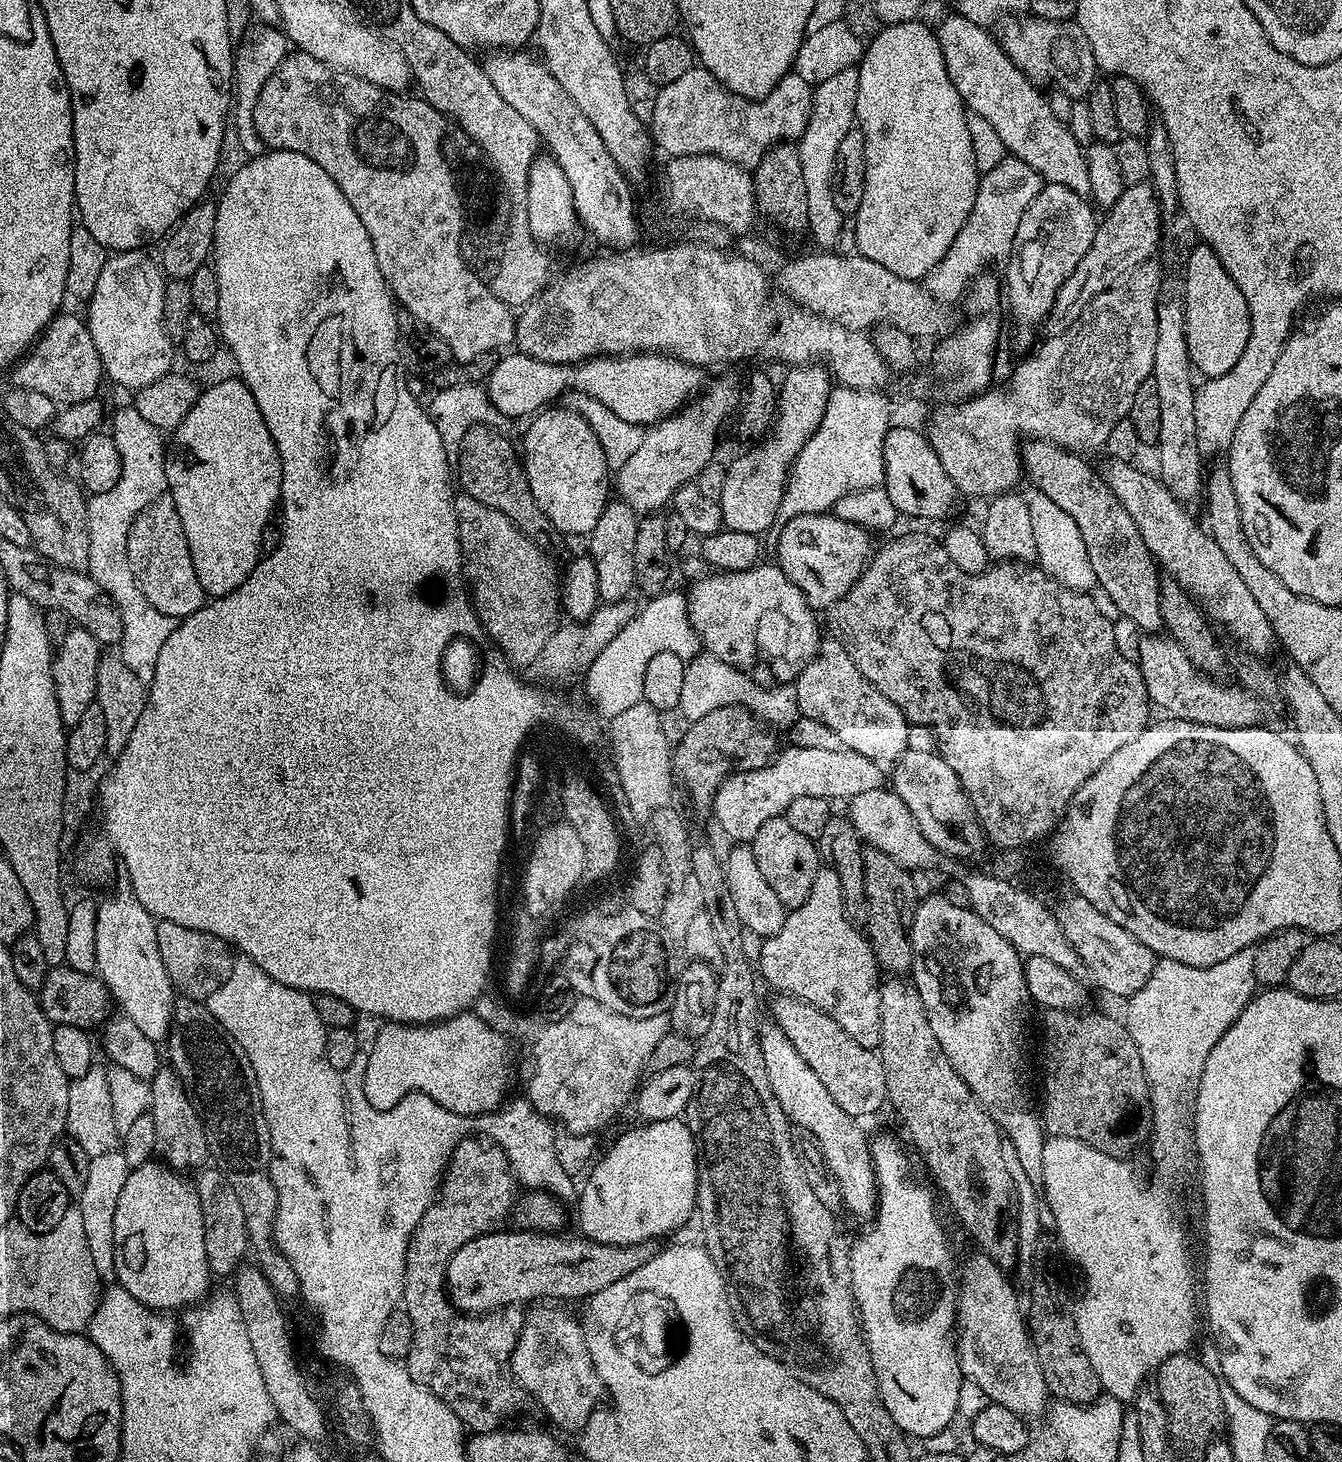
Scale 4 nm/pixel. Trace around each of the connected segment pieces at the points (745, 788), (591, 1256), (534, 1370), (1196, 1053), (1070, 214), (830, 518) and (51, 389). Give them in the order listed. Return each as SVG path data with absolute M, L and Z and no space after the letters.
M788 746L790 751L798 752L796 766L786 766L786 770L780 770L782 774L794 774L794 776L772 776L772 763L769 761L763 767L750 771L733 772L723 780L721 786L716 789L710 805L711 812L721 830L734 842L747 841L758 832L762 824L772 817L783 815L790 802L801 796L820 797L820 748L802 748Z
M497 1230L494 1232L487 1232L485 1236L474 1238L470 1242L466 1242L466 1246L462 1246L462 1250L454 1252L453 1256L450 1258L448 1268L445 1270L447 1293L453 1307L455 1307L459 1313L481 1314L483 1312L495 1312L497 1308L523 1305L525 1303L523 1300L532 1300L530 1302L539 1301L541 1299L539 1296L553 1296L551 1299L556 1302L564 1302L560 1300L581 1300L581 1302L584 1302L594 1294L604 1292L606 1286L614 1286L614 1282L626 1278L626 1274L634 1274L634 1270L638 1270L638 1262L596 1262L596 1242L587 1239L580 1234L576 1234L576 1237L571 1240L570 1237L564 1236L565 1234L541 1234L532 1230L527 1233L528 1244L522 1244L521 1235L523 1235L523 1233L521 1231L508 1231L509 1230Z
M549 1304L550 1306L535 1305L525 1313L523 1330L512 1352L512 1371L519 1387L524 1388L540 1403L540 1408L557 1424L566 1431L575 1433L584 1427L593 1411L598 1407L596 1390L598 1391L598 1377L596 1368L590 1358L588 1340L584 1336L583 1325L576 1321L564 1310L563 1307Z
M1249 947L1226 958L1226 962L1205 968L1191 962L1157 959L1148 981L1127 997L1128 1009L1123 1019L1139 1056L1145 1059L1148 1075L1153 1075L1148 1092L1155 1094L1161 1103L1162 1139L1178 1138L1189 1131L1189 1105L1195 1101L1206 1058L1210 1058L1210 1050L1214 1050L1218 1038L1226 1034L1238 1014L1252 1001L1257 988L1254 951Z
M1046 184L1033 196L1018 224L1002 294L1011 314L1022 324L1042 319L1053 311L1061 284L1072 274L1095 236L1098 223L1088 201L1072 188Z
M804 513L779 525L778 532L775 563L802 590L813 610L826 610L845 596L874 551L869 529L833 514Z
M81 317L76 324L55 324L51 321L34 343L44 344L44 352L40 352L40 368L36 368L36 393L45 394L60 406L90 400L97 395L101 382L104 382L103 368L87 323Z

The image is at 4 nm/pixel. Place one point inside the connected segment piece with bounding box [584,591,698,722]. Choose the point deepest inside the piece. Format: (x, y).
(665, 620)

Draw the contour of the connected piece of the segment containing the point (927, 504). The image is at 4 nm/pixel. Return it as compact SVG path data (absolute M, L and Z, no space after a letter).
M904 426L898 433L886 432L885 440L891 448L884 451L883 490L889 495L897 513L904 516L921 516L924 520L940 520L958 499L958 491L954 482L947 476L943 464L939 460L928 441L927 435L916 428Z

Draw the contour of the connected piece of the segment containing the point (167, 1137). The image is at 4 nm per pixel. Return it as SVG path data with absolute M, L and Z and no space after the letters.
M159 1067L151 1077L148 1113L154 1120L155 1153L162 1156L165 1165L179 1172L187 1171L186 1168L200 1170L207 1165L208 1143L203 1121L171 1067Z

